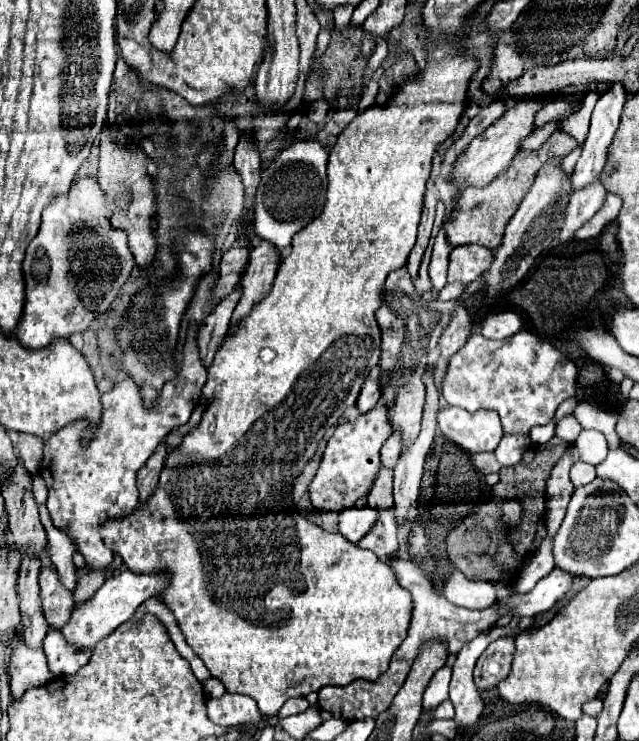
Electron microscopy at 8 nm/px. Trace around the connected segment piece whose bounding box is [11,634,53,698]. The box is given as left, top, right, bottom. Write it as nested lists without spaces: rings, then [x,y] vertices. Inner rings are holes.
[[[19,634],[17,636],[17,650],[13,652],[13,682],[11,682],[13,698],[21,698],[21,694],[29,686],[47,684],[51,680],[53,680],[53,674],[47,668],[45,652],[27,648],[21,634]]]

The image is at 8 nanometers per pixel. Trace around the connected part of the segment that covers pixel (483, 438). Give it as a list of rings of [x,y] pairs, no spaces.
[[[443,408],[437,422],[441,434],[447,440],[471,454],[495,452],[503,438],[503,428],[497,412],[491,410],[479,410],[477,414],[469,414],[461,408]]]

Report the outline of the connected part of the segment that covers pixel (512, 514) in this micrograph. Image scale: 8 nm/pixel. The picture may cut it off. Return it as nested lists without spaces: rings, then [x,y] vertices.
[[[505,500],[505,502],[501,504],[501,508],[503,508],[503,522],[505,522],[507,526],[519,524],[519,520],[521,520],[521,510],[523,510],[523,504],[521,504],[519,500]]]

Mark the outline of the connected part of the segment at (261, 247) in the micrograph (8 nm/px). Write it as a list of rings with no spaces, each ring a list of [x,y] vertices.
[[[257,242],[255,248],[251,250],[251,260],[241,280],[241,300],[233,312],[229,334],[233,334],[241,318],[245,318],[251,312],[251,308],[257,302],[261,302],[261,298],[265,298],[265,294],[269,294],[277,266],[279,262],[277,262],[277,254],[273,254],[273,246],[265,242]]]

